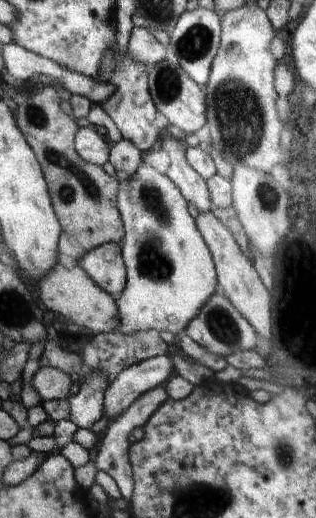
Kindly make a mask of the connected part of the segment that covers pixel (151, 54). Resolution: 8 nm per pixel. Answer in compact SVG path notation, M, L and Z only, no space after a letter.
M136 26L131 30L128 51L132 59L142 65L156 65L166 57L166 48L158 43L153 32Z

